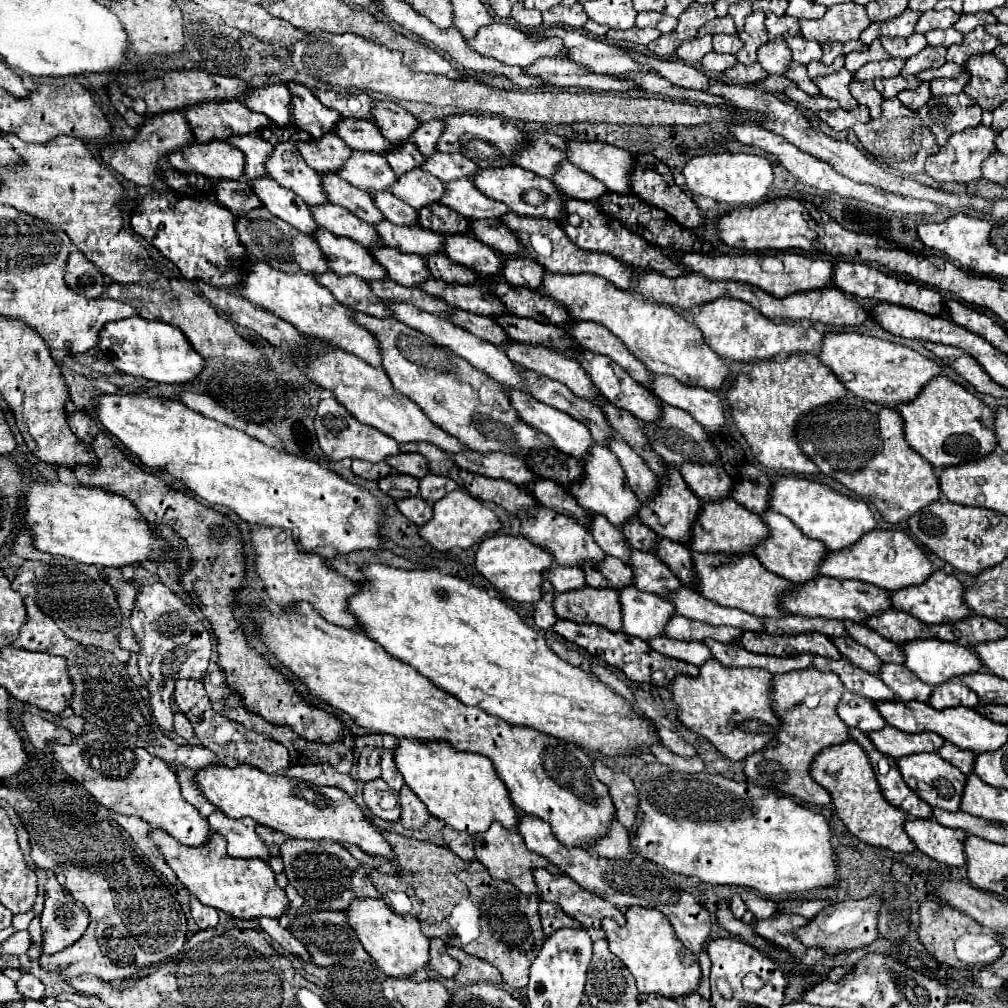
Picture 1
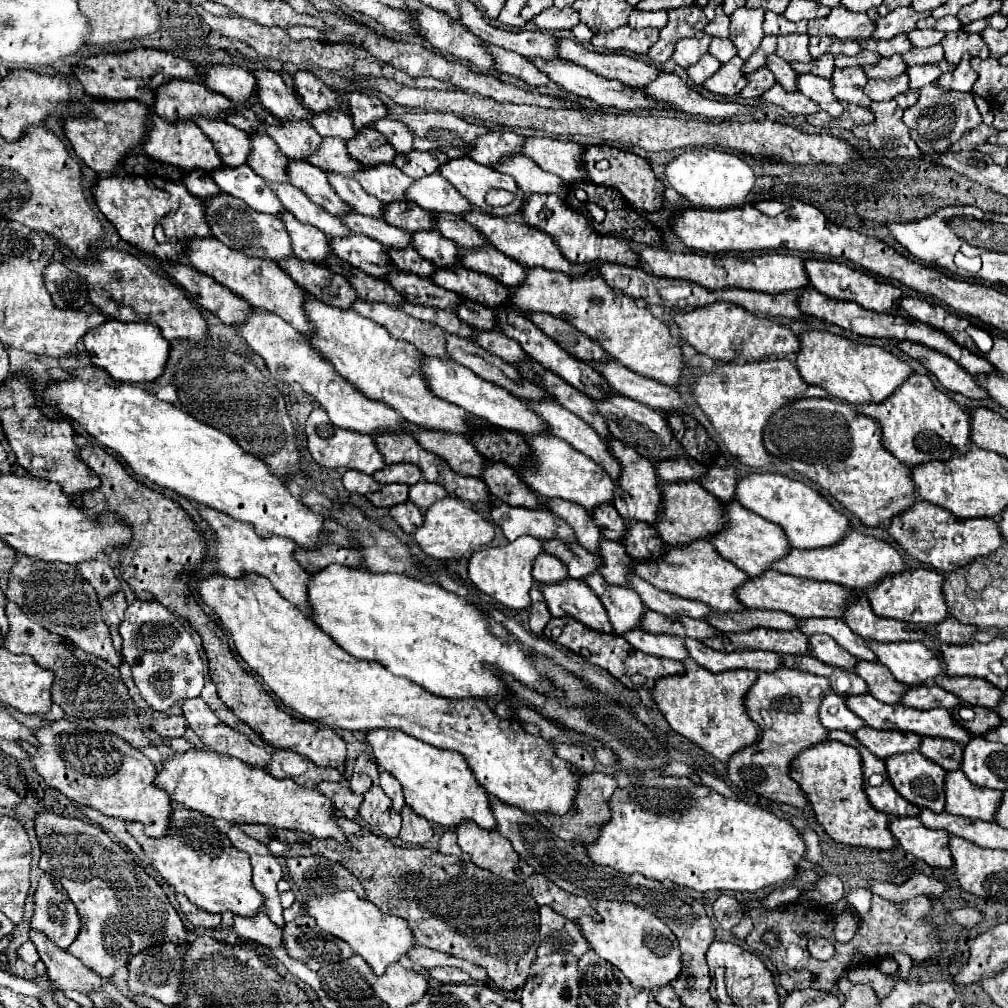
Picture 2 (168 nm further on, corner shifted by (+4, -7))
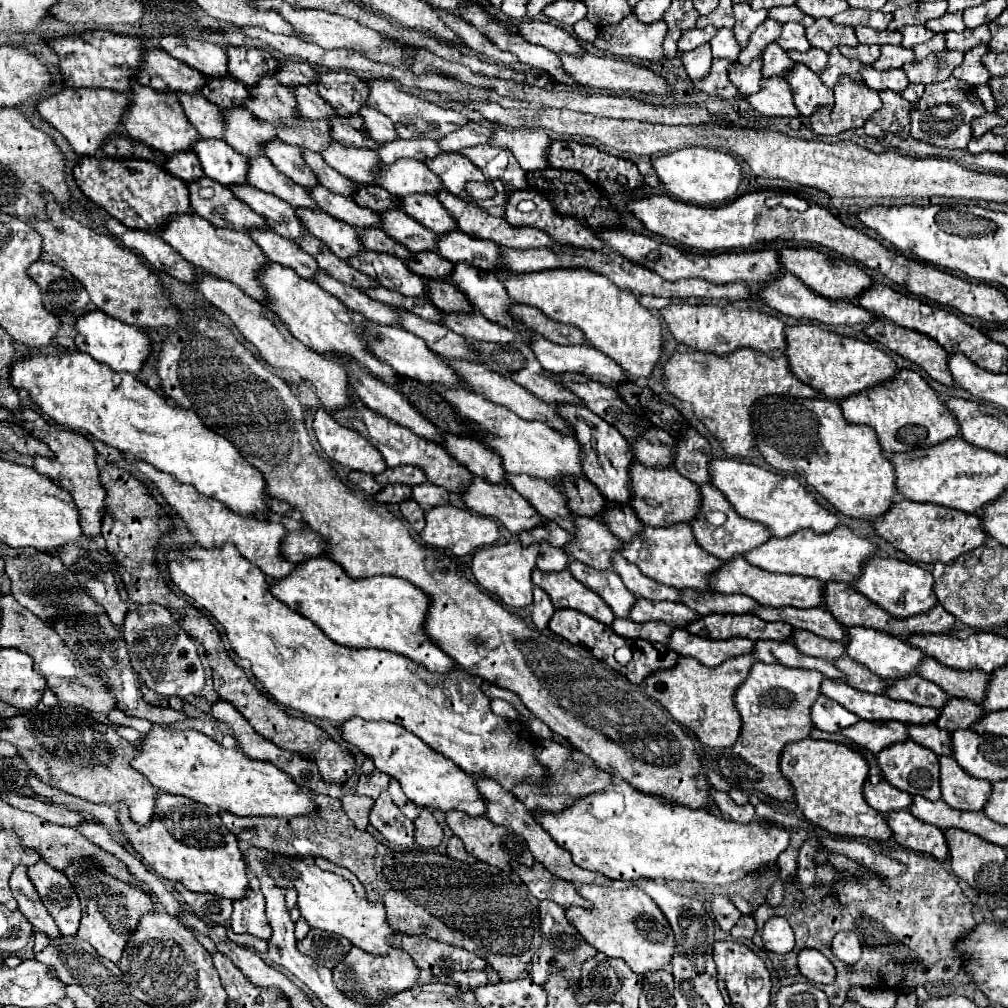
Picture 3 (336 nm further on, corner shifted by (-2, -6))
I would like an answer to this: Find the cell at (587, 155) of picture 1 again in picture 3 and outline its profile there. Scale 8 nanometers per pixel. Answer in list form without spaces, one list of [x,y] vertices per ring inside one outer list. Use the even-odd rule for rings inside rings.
[[[495,130],[495,136],[491,138],[493,146],[503,146],[513,152],[517,162],[523,170],[545,170],[545,150],[549,148],[549,142],[553,142],[545,130]]]

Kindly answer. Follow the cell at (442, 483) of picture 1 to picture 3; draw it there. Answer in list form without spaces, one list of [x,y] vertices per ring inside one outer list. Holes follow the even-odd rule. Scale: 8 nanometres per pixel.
[[[423,482],[423,484],[417,484],[413,486],[413,500],[423,506],[425,510],[431,510],[433,506],[439,506],[439,504],[449,504],[449,492],[441,486],[435,486],[431,482]]]

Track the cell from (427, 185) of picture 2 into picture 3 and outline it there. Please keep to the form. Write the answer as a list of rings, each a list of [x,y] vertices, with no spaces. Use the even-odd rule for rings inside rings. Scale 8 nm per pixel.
[[[401,158],[395,164],[383,164],[377,184],[393,196],[405,198],[407,194],[433,194],[437,196],[445,186],[441,180],[419,160]]]

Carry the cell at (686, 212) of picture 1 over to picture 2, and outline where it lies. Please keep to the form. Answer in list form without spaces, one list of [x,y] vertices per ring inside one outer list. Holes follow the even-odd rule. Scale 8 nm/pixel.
[[[587,145],[581,153],[581,163],[583,163],[583,169],[587,171],[587,177],[589,177],[591,183],[617,189],[629,205],[633,205],[637,209],[643,209],[643,211],[655,211],[655,209],[661,207],[661,203],[663,203],[663,183],[653,177],[653,171],[651,171],[647,159],[643,159],[635,153],[629,153],[629,151],[607,147],[607,145],[605,147]]]

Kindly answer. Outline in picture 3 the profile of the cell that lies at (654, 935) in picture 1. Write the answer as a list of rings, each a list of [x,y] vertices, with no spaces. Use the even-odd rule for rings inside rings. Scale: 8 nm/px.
[[[637,886],[609,888],[607,898],[601,904],[593,908],[569,906],[565,912],[567,920],[581,932],[587,944],[611,958],[623,958],[637,976],[645,976],[653,970],[663,970],[673,960],[673,930],[657,904]]]

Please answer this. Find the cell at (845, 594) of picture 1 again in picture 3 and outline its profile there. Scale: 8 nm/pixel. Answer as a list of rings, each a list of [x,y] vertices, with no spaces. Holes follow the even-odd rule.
[[[735,558],[733,562],[725,562],[719,572],[715,572],[709,580],[709,586],[721,594],[745,594],[761,602],[763,606],[793,606],[793,608],[823,608],[825,584],[817,578],[809,576],[789,576],[789,574],[773,574],[749,564],[745,558]]]

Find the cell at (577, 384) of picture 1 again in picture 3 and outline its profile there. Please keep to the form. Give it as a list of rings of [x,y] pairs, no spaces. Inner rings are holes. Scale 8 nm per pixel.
[[[445,314],[445,326],[465,336],[467,340],[479,340],[479,342],[507,344],[513,342],[517,336],[513,330],[489,322],[483,314]]]

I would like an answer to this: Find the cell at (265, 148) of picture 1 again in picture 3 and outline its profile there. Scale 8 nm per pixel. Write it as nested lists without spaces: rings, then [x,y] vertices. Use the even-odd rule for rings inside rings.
[[[179,94],[179,102],[185,108],[185,114],[193,128],[201,134],[201,138],[223,140],[225,122],[223,112],[217,110],[217,106],[213,106],[203,94]]]

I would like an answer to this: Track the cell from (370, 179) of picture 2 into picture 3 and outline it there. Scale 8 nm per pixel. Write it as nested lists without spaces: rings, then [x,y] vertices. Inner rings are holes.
[[[339,142],[327,146],[321,156],[329,166],[333,166],[345,178],[357,184],[377,184],[377,150],[367,148],[351,148]]]

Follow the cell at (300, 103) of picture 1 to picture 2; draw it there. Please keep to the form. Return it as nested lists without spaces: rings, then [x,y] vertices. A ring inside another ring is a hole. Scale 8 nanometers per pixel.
[[[269,69],[253,71],[257,79],[255,95],[259,103],[277,119],[309,119],[313,113],[303,111],[299,107],[299,99],[295,99],[293,79],[287,73],[277,73]]]

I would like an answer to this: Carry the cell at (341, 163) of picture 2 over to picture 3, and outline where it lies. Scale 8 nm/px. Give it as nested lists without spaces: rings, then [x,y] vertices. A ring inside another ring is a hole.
[[[309,118],[297,122],[295,126],[277,126],[277,138],[299,148],[305,146],[307,150],[313,152],[321,152],[325,146],[329,146],[329,142],[333,142],[329,122],[313,122]]]

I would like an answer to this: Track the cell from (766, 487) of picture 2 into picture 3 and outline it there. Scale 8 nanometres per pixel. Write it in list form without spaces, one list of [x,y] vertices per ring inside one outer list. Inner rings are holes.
[[[721,458],[711,462],[711,484],[727,496],[727,500],[743,518],[765,524],[775,538],[791,536],[797,530],[813,530],[815,534],[827,534],[841,524],[833,512],[823,508],[813,498],[813,494],[807,492],[801,482],[789,474],[777,474],[755,464]]]

